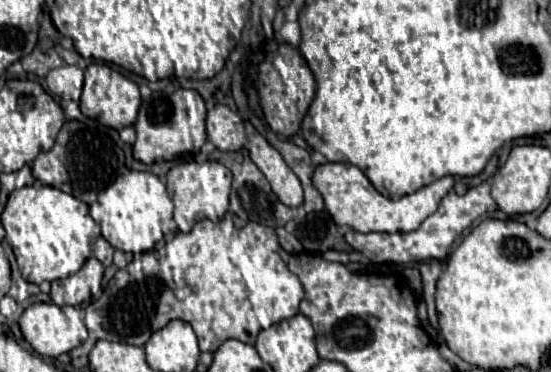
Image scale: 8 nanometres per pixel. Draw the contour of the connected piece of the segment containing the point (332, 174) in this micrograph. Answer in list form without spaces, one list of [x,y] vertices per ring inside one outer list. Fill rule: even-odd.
[[[328,162],[316,166],[312,174],[312,184],[322,194],[328,214],[338,226],[350,226],[356,232],[412,232],[416,230],[432,212],[436,212],[440,200],[452,190],[452,176],[444,176],[414,194],[402,196],[400,200],[388,200],[370,184],[364,172],[352,164]]]

